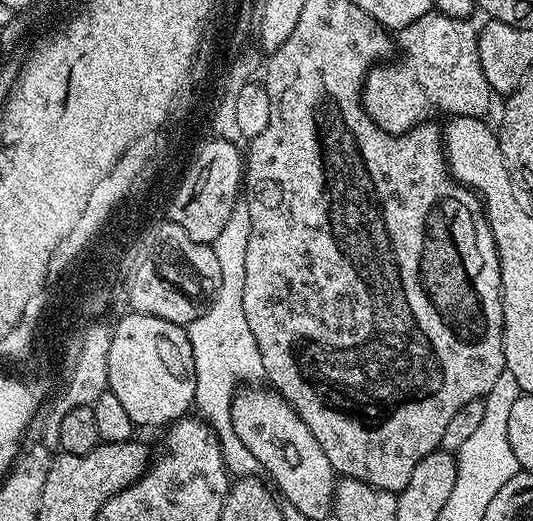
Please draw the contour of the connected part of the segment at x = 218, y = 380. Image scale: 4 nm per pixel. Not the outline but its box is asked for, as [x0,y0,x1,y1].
[187,201,265,477]

